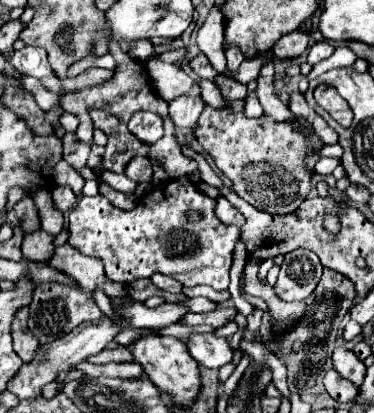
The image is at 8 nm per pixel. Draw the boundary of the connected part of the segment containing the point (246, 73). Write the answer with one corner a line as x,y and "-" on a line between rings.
262,56
248,58
248,60
244,60
244,62
240,64
240,68
238,68
238,72
236,72
236,74
232,74
228,68
226,68
222,74
224,74
224,76
228,76
228,78
234,78
236,82
248,84
250,80
254,80
254,78
258,76
258,72
260,72
260,68
262,68
262,62
264,62
264,58
262,58

